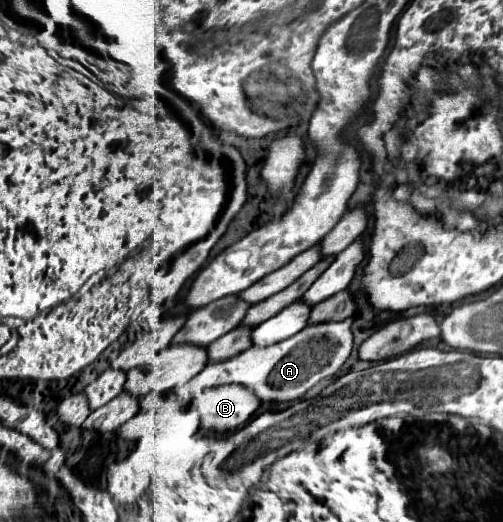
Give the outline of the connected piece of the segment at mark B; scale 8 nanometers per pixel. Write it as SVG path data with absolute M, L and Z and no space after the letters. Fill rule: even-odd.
M237 384L225 388L207 388L199 400L199 428L231 434L247 424L259 404L261 402L251 392L237 388Z

